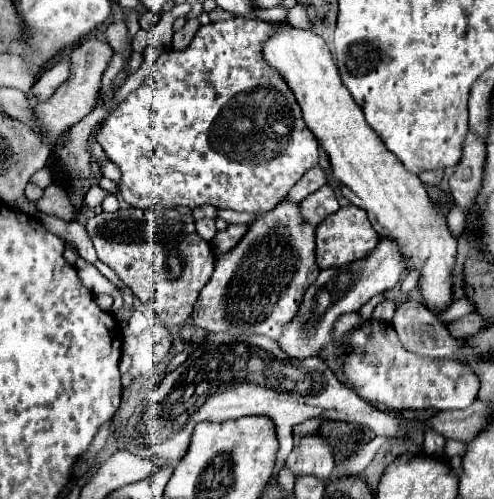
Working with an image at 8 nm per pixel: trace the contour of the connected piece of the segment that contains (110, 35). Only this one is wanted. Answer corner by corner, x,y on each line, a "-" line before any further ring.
124,22
111,23
105,31
105,38
113,50
123,53
125,59
129,57
131,47
129,47
129,37

